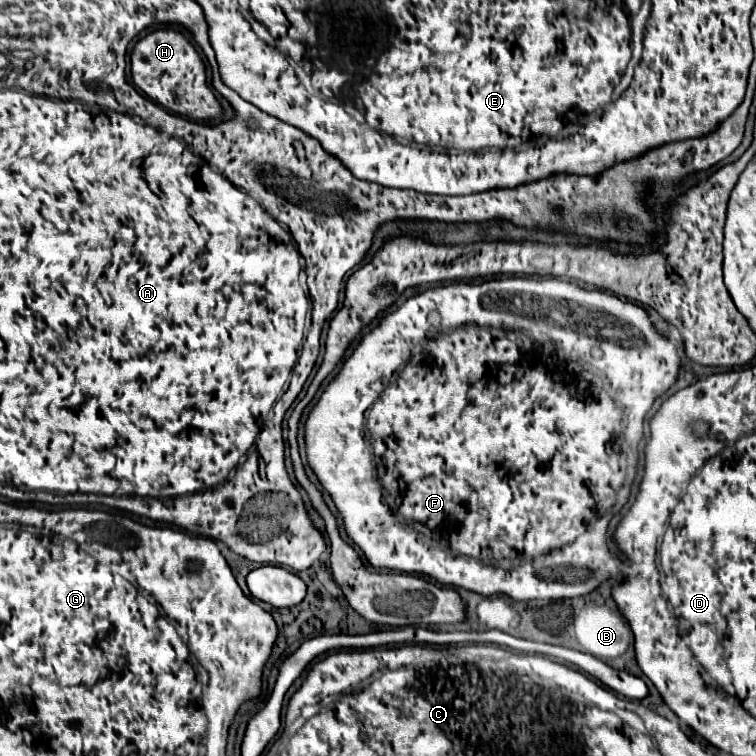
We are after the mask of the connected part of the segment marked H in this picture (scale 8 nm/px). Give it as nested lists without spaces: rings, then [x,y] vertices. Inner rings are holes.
[[[154,30],[140,38],[130,54],[132,82],[156,104],[190,120],[212,120],[222,116],[222,106],[206,84],[206,68],[194,44],[178,30]]]

